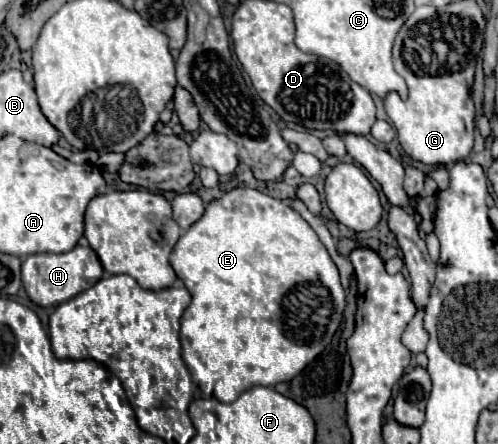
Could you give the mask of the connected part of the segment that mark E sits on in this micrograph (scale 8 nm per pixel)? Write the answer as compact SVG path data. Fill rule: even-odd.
M233 189L225 193L221 199L211 201L205 209L205 215L197 223L193 223L193 227L185 235L181 235L181 239L171 251L169 261L177 277L185 283L185 287L189 289L193 297L191 305L185 309L181 317L181 351L183 351L183 361L187 365L187 371L193 382L192 401L213 397L221 403L233 403L233 399L237 399L249 387L255 387L255 385L271 387L281 381L291 381L307 363L311 363L325 349L327 331L329 331L329 337L333 337L333 333L337 331L341 323L343 309L345 309L345 291L339 281L339 271L325 249L325 245L319 241L317 233L309 227L309 223L299 213L295 213L287 203L275 197L263 195L255 189Z

